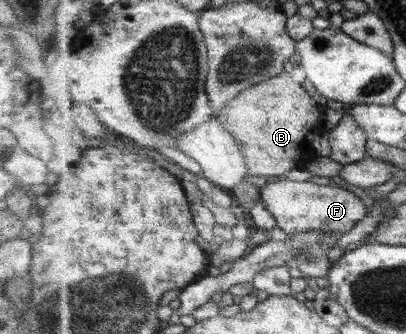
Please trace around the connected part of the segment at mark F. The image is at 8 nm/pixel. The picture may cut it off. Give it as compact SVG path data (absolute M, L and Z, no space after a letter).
M286 176L268 179L258 190L260 199L275 216L279 229L285 230L289 236L309 233L309 230L321 230L321 233L325 233L323 245L327 249L337 245L337 241L349 229L355 228L368 215L367 205L359 199L359 195L345 188L329 186L329 182L321 180L299 182Z

